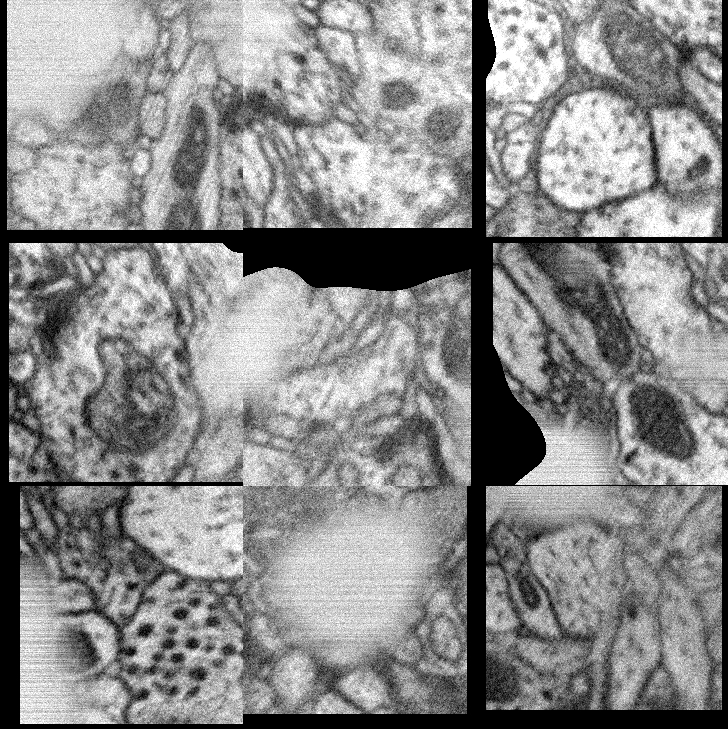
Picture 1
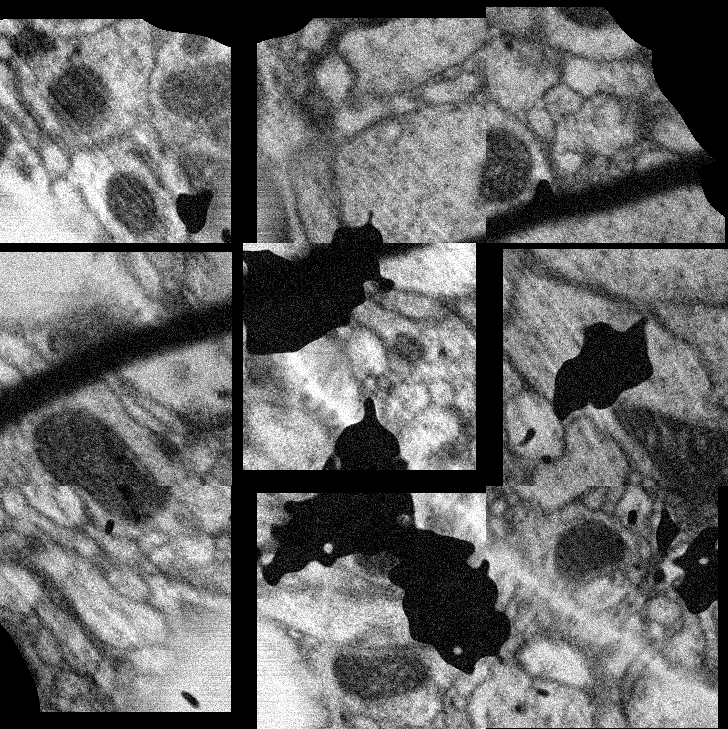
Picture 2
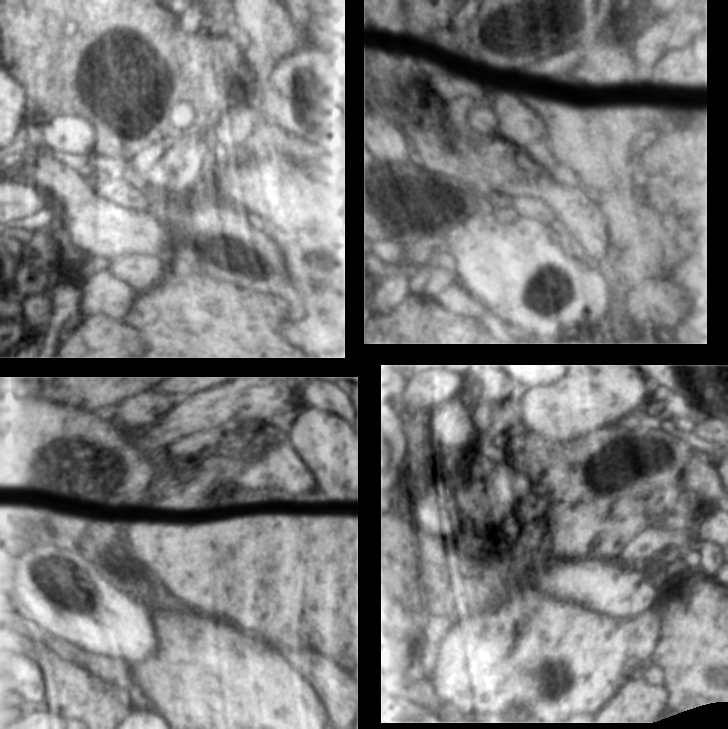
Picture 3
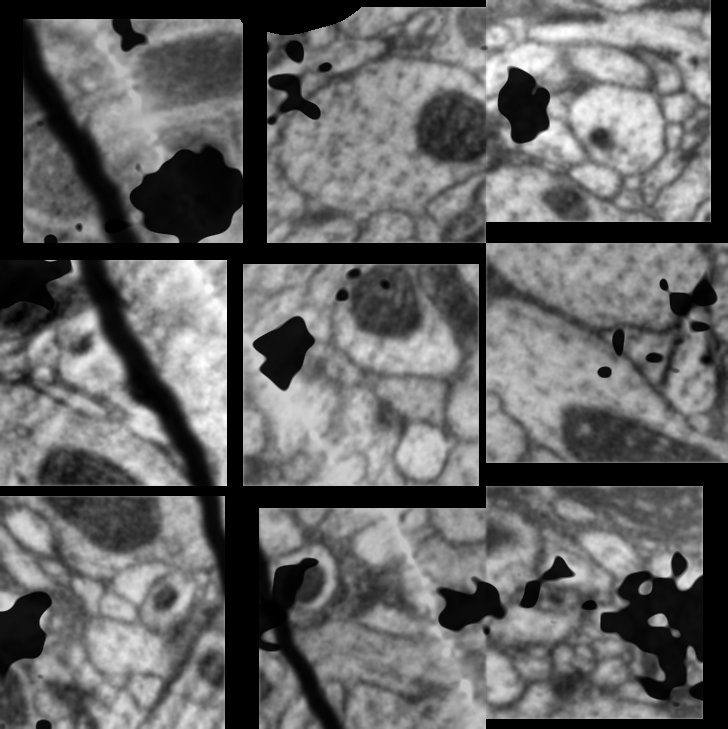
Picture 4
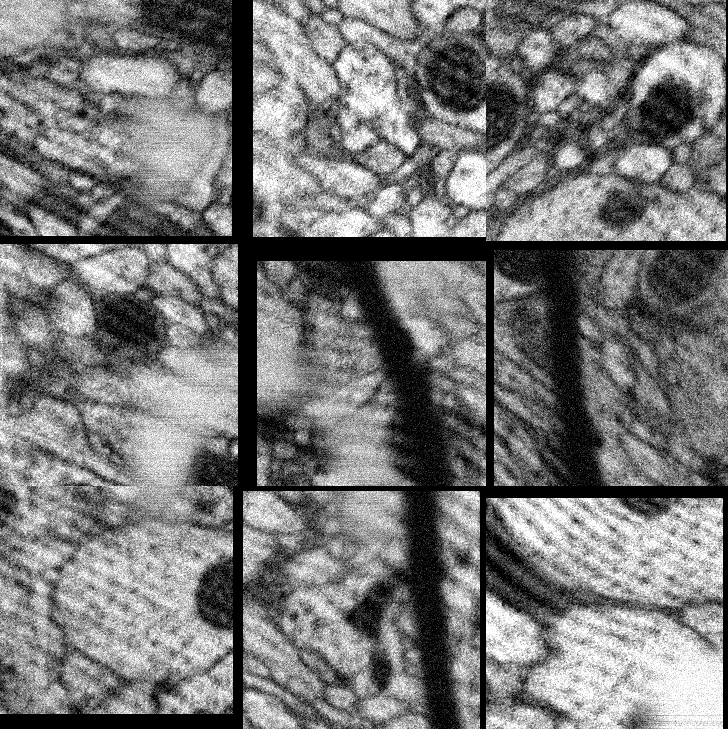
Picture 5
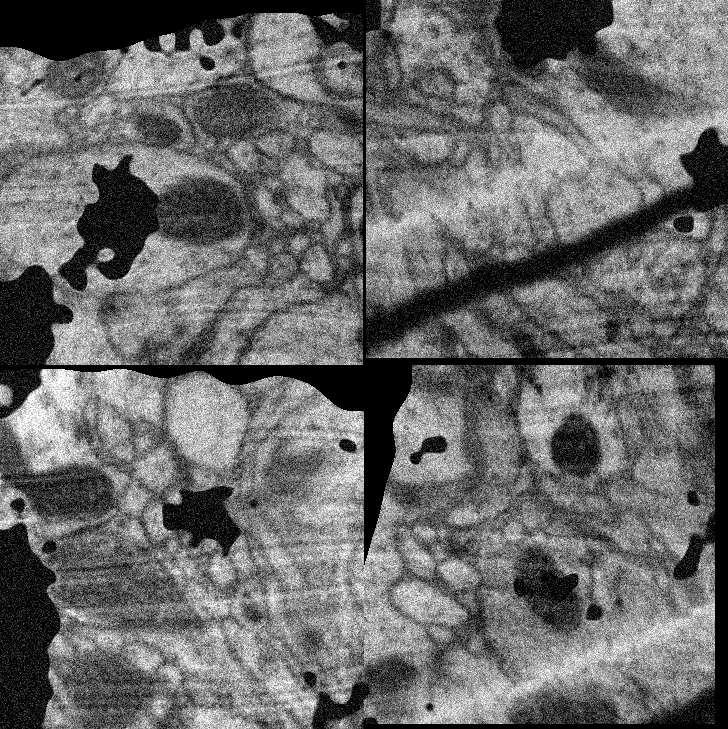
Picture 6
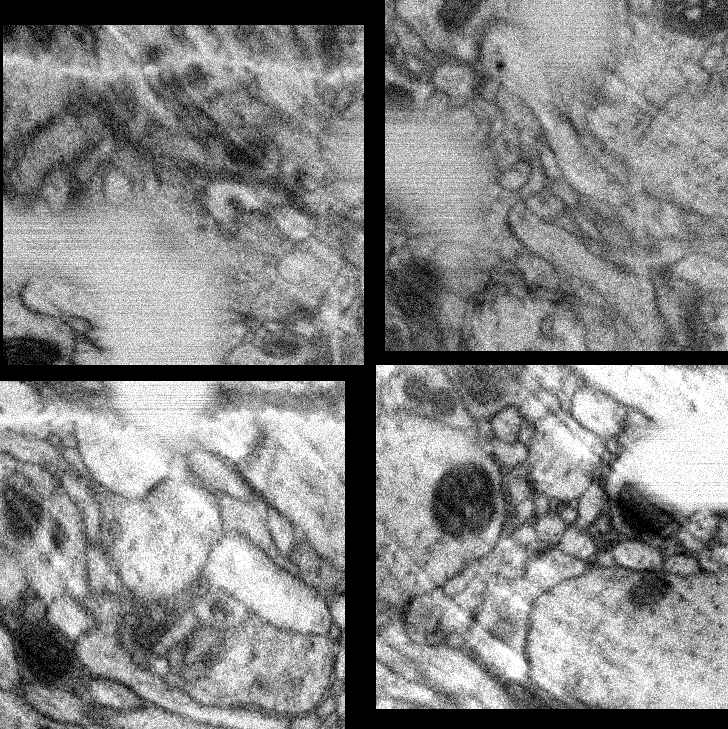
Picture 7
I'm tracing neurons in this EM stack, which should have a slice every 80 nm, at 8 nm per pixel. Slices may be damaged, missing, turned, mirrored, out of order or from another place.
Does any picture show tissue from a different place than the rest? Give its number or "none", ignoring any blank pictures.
1

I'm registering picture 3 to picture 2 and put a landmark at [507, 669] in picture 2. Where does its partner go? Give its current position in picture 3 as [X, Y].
[514, 613]

